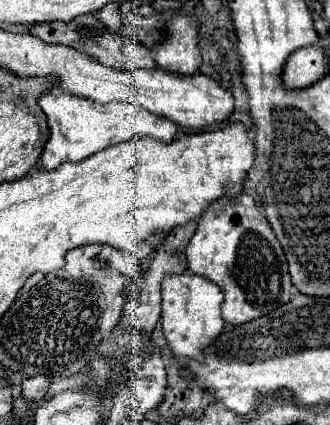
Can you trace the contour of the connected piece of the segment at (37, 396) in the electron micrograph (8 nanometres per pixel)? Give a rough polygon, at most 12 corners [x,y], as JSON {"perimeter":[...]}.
{"perimeter":[[26,378],[22,396],[26,400],[40,400],[50,388],[50,378]]}

